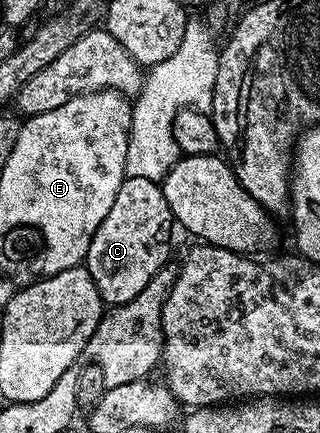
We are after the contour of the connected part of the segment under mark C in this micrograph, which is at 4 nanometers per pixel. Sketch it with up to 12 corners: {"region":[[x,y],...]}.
{"region":[[125,178],[92,235],[88,273],[125,304],[169,263],[163,187]]}

